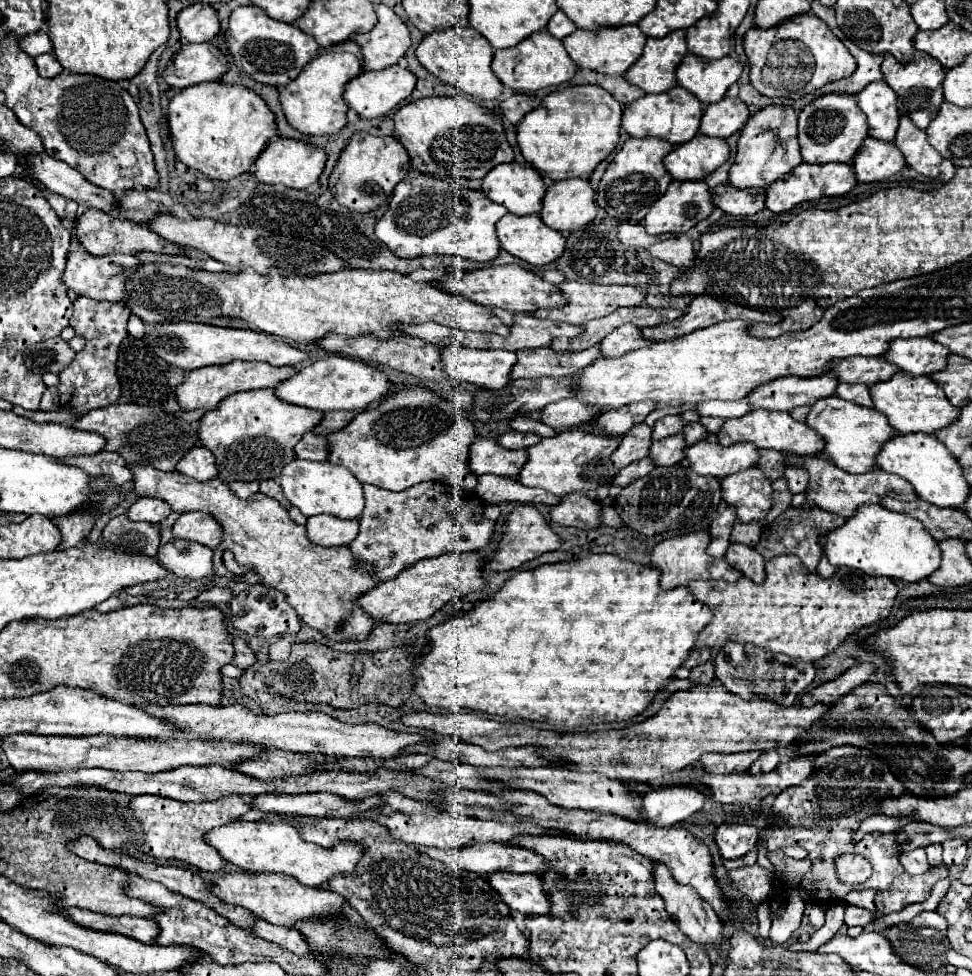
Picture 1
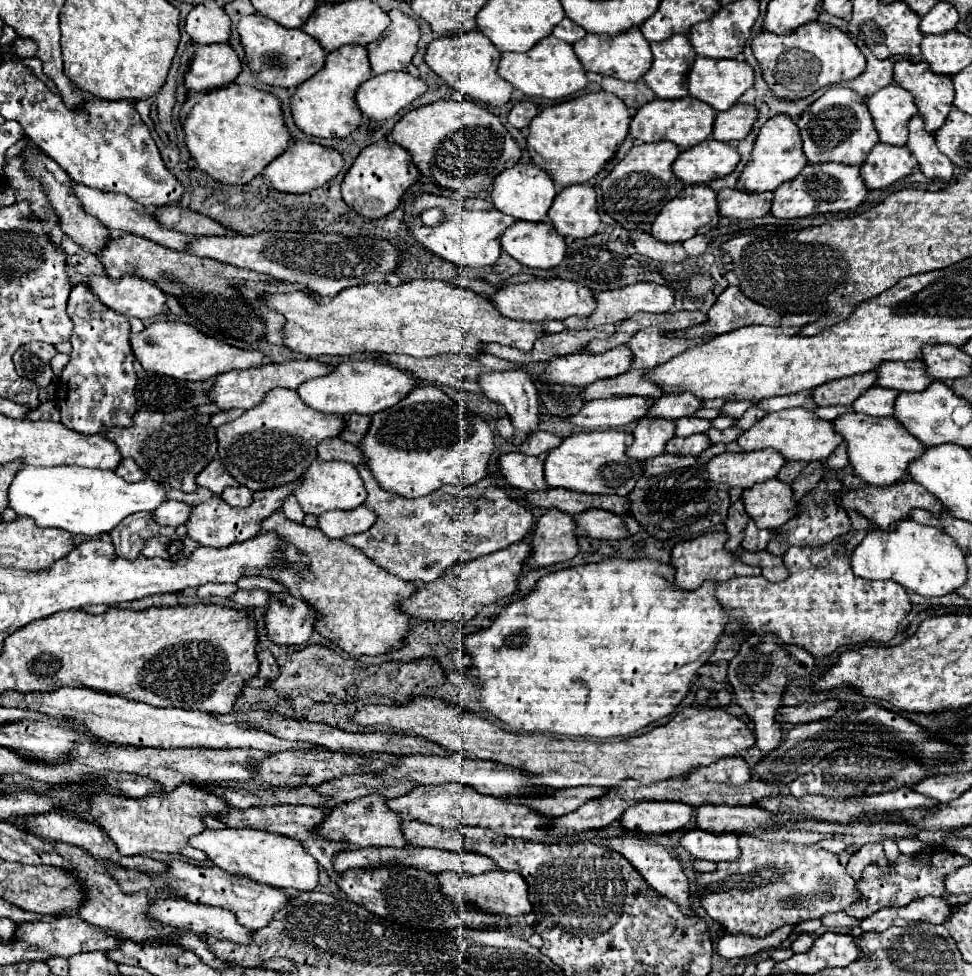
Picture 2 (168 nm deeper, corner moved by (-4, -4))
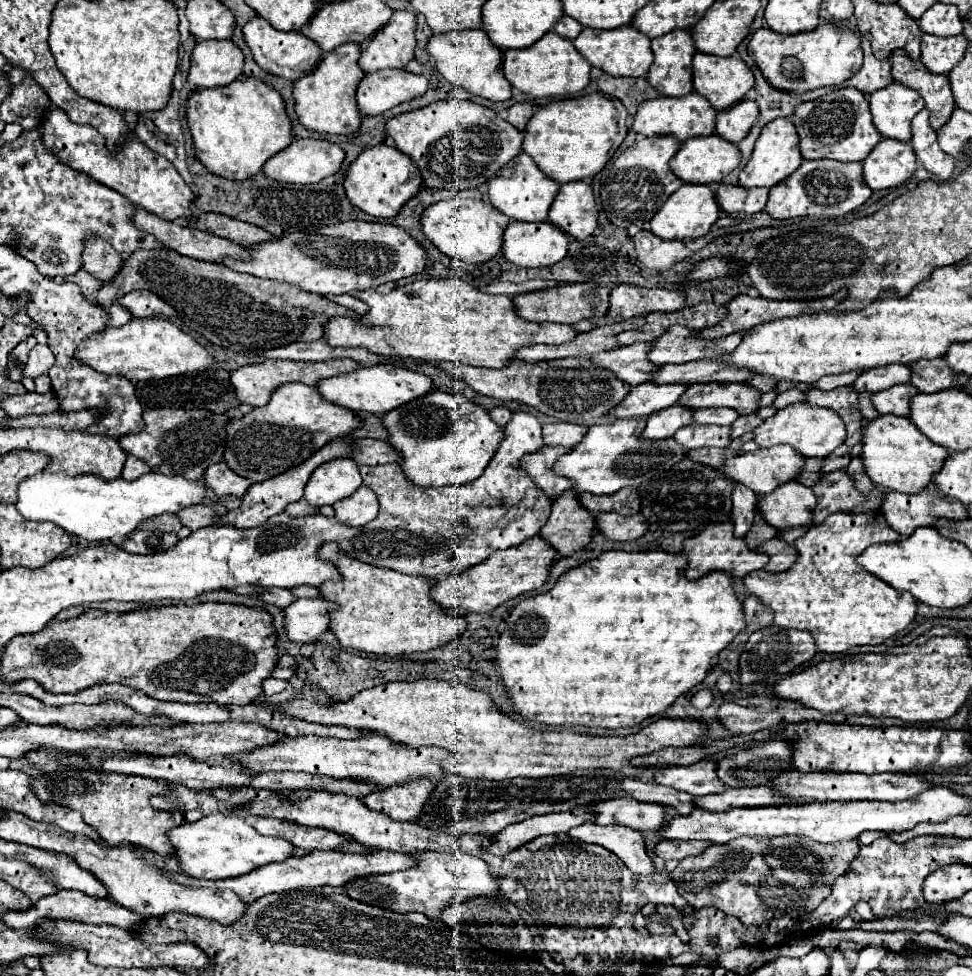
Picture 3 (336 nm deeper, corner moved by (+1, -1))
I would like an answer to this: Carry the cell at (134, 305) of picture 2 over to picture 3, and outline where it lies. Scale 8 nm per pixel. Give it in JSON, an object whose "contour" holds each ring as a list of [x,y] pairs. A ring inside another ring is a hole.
{"contour":[[[149,291],[127,293],[125,297],[121,297],[119,305],[127,307],[127,311],[133,317],[171,317],[175,315],[175,311],[165,301],[161,301],[155,293],[149,293]]]}

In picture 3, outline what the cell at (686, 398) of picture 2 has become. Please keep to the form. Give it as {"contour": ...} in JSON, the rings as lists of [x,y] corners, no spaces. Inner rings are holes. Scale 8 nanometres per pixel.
{"contour":[[[693,383],[685,389],[677,401],[683,407],[707,409],[707,407],[733,407],[737,413],[755,413],[761,393],[745,383]]]}

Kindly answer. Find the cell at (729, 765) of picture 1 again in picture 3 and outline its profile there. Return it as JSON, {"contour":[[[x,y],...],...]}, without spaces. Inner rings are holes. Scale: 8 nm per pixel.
{"contour":[[[713,759],[693,765],[663,765],[655,771],[655,781],[665,787],[687,791],[693,795],[721,793],[727,785],[717,781],[717,763]]]}

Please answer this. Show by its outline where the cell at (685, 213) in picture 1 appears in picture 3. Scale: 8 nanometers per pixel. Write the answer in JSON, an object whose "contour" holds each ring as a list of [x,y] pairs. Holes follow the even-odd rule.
{"contour":[[[685,183],[665,205],[659,209],[659,213],[651,219],[651,233],[661,239],[695,239],[705,235],[711,225],[719,219],[719,205],[715,201],[715,193],[709,185],[693,185]]]}

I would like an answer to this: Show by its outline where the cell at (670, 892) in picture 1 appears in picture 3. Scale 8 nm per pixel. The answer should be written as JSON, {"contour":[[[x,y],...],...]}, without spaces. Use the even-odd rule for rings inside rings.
{"contour":[[[585,823],[585,825],[579,825],[575,829],[569,831],[571,837],[583,841],[583,843],[595,843],[595,845],[601,845],[605,849],[609,849],[611,853],[615,853],[635,875],[655,875],[657,869],[645,849],[645,839],[639,831],[635,829],[625,829],[623,825],[607,825],[607,827],[601,827],[597,823]]]}

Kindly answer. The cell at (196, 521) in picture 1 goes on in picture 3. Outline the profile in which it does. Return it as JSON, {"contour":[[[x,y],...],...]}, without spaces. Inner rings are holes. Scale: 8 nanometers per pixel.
{"contour":[[[335,439],[335,441],[329,441],[329,445],[325,445],[321,451],[317,451],[313,457],[309,457],[309,461],[297,465],[297,469],[289,469],[289,473],[281,473],[281,477],[273,477],[269,481],[263,481],[263,483],[253,483],[243,501],[241,501],[241,507],[235,509],[235,511],[227,511],[227,513],[217,513],[215,517],[215,525],[233,525],[233,527],[239,527],[239,529],[251,529],[251,527],[259,527],[263,525],[271,515],[277,515],[277,513],[283,513],[285,507],[293,501],[299,501],[303,497],[303,489],[311,477],[311,473],[325,461],[331,461],[331,459],[337,459],[337,457],[349,457],[349,449],[347,445],[343,443],[343,439]]]}

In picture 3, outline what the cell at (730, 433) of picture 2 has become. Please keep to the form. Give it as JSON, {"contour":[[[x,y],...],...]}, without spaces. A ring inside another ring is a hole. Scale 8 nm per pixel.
{"contour":[[[741,415],[741,417],[731,425],[731,437],[733,437],[733,439],[735,439],[735,437],[741,437],[743,433],[753,431],[759,423],[761,423],[761,419],[755,417],[755,415]]]}

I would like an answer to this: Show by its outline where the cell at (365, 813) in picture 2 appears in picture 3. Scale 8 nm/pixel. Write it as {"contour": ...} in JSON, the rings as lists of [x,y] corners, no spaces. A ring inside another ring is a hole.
{"contour":[[[255,819],[253,827],[261,835],[273,835],[273,837],[283,837],[295,847],[303,847],[307,851],[315,849],[339,849],[345,845],[345,841],[351,841],[349,837],[323,829],[323,827],[305,827],[297,825],[293,821],[277,821],[277,819]]]}

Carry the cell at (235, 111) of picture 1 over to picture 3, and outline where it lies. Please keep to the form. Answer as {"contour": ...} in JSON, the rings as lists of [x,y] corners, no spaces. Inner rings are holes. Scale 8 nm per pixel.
{"contour":[[[235,79],[225,87],[195,89],[187,101],[187,127],[197,149],[197,159],[215,175],[243,181],[253,177],[267,159],[291,143],[291,121],[285,103],[261,79]]]}

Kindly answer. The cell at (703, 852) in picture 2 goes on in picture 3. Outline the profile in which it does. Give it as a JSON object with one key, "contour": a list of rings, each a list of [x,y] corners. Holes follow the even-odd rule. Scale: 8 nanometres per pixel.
{"contour":[[[659,841],[655,845],[655,853],[669,861],[669,859],[685,859],[697,853],[703,853],[711,843],[705,841]]]}

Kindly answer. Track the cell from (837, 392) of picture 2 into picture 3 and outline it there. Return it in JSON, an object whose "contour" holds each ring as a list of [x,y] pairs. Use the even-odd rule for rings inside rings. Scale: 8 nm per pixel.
{"contour":[[[893,363],[893,365],[885,365],[881,369],[869,369],[869,371],[863,371],[855,383],[851,385],[851,389],[855,391],[883,391],[883,389],[889,389],[893,385],[899,385],[899,383],[907,383],[911,377],[911,365],[901,365],[901,363]]]}

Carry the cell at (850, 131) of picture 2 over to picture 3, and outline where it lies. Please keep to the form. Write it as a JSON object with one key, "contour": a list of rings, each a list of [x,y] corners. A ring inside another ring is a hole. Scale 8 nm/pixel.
{"contour":[[[853,87],[835,89],[821,99],[797,105],[791,121],[799,133],[799,147],[803,159],[863,161],[881,141],[881,135],[871,121],[867,97]]]}

